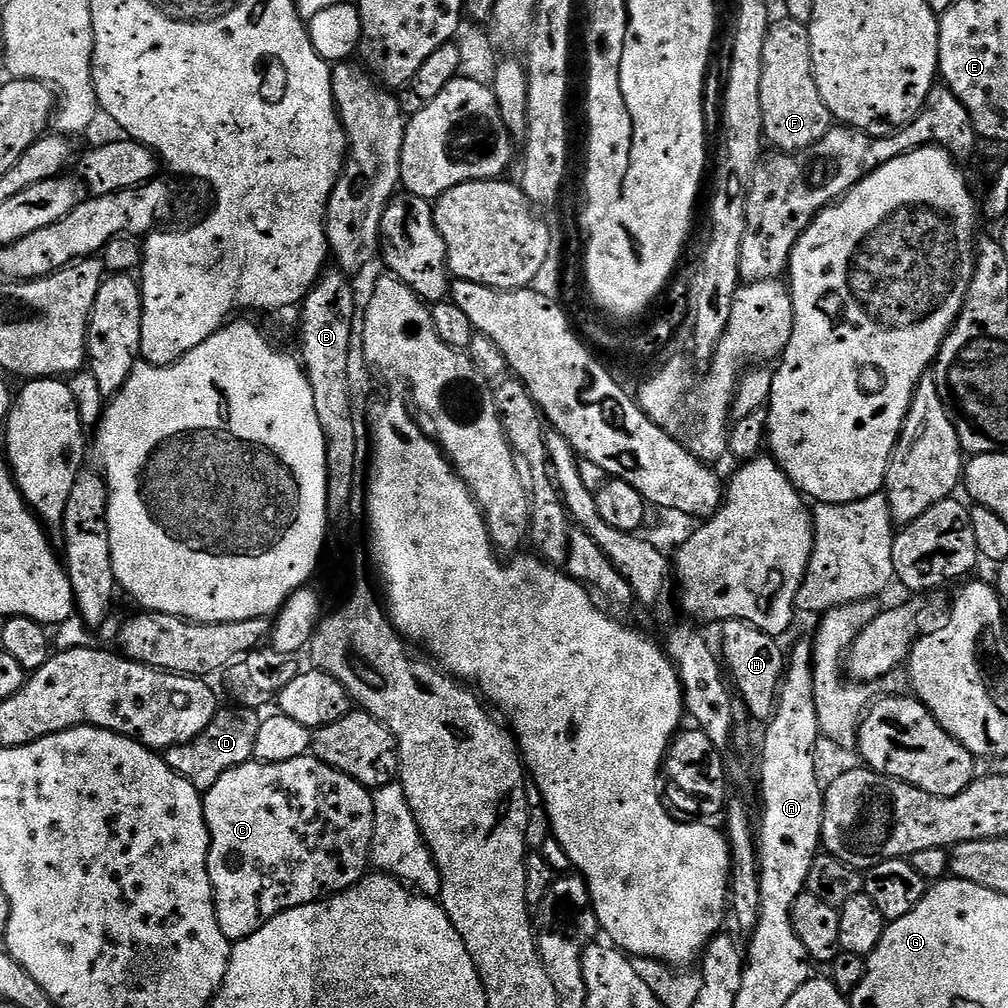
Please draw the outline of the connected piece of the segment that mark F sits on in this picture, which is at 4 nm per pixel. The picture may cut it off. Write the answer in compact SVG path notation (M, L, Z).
M781 18L768 29L766 50L762 50L762 118L765 141L789 154L814 146L834 126L832 111L818 94L807 24Z

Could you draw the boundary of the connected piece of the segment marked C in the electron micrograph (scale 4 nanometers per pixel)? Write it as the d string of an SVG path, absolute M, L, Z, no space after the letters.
M309 754L290 758L290 762L278 762L277 764L249 762L234 770L226 770L226 774L222 774L222 778L218 778L218 782L214 782L214 786L210 786L210 790L203 793L202 799L208 827L208 873L212 883L212 895L216 902L216 917L222 934L226 934L229 942L244 940L262 926L266 926L270 918L286 910L313 904L316 900L325 900L327 896L335 896L337 892L344 892L350 886L363 880L369 871L372 839L374 838L372 792L362 787L354 778L342 774L336 768L331 768L325 760L320 760L317 756Z

